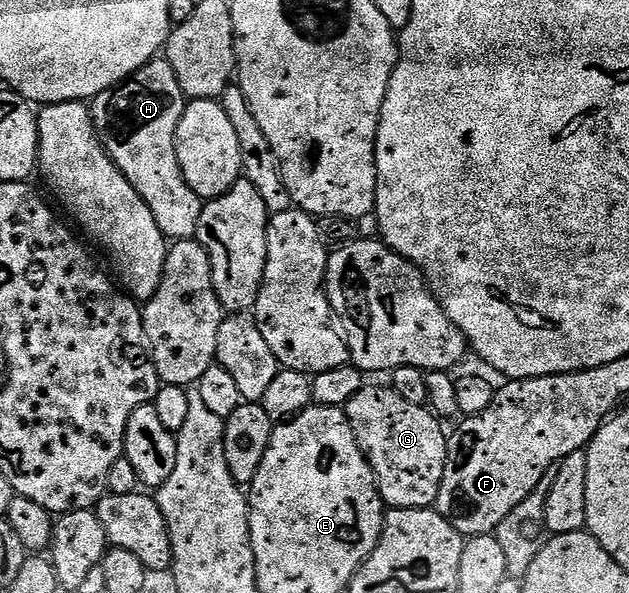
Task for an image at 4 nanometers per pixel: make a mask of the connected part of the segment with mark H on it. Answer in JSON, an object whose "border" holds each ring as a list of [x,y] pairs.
{"border":[[[156,57],[151,62],[144,65],[136,75],[132,75],[130,79],[125,83],[120,83],[118,87],[114,88],[110,94],[99,95],[93,101],[93,114],[96,120],[101,121],[101,127],[104,132],[108,131],[111,136],[106,136],[105,146],[108,153],[111,155],[111,159],[114,160],[115,164],[119,166],[121,171],[125,173],[127,180],[134,185],[139,193],[141,193],[143,199],[149,205],[151,212],[157,217],[157,223],[161,225],[163,234],[167,236],[168,240],[171,241],[191,241],[198,236],[199,233],[199,222],[201,221],[201,215],[205,206],[204,200],[199,198],[199,195],[194,189],[187,183],[183,176],[183,170],[179,164],[179,157],[177,155],[177,145],[175,144],[175,138],[177,137],[177,125],[181,121],[181,117],[185,113],[189,100],[186,95],[183,94],[181,85],[179,84],[179,78],[177,73],[173,69],[173,65],[168,63],[166,58]]]}

